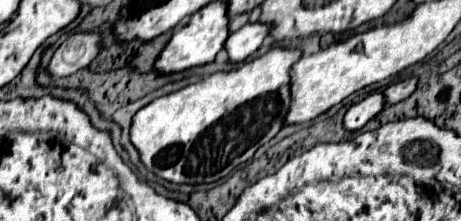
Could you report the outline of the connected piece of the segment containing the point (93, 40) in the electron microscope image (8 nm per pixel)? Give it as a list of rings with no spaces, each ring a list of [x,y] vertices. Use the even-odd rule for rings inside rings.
[[[78,32],[72,34],[62,46],[54,52],[48,74],[50,76],[70,76],[82,68],[86,68],[100,52],[100,36]]]

